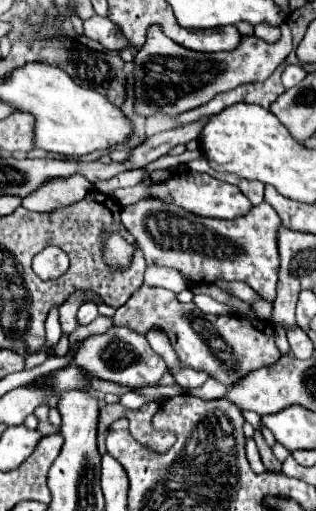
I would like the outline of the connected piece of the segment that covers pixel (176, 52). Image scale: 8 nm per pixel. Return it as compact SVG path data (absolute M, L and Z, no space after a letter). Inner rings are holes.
M282 25L282 37L278 43L266 43L258 37L242 37L238 51L230 53L196 53L186 47L178 47L172 39L168 39L160 27L150 27L148 41L142 51L136 53L134 59L134 77L136 77L136 113L140 115L156 115L168 113L178 115L200 105L206 105L212 97L222 91L234 89L238 85L264 81L274 69L290 55L292 51L292 35L288 25Z

